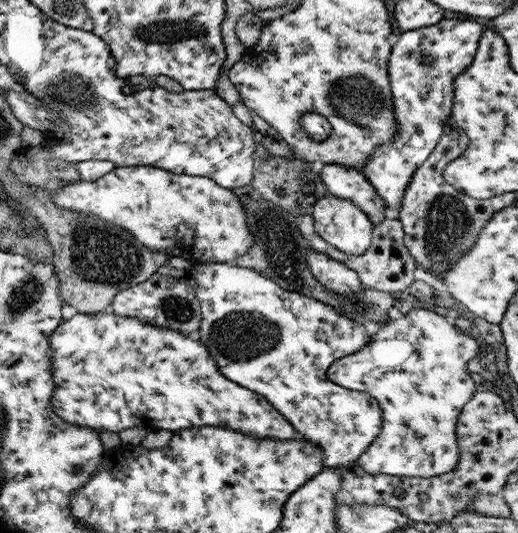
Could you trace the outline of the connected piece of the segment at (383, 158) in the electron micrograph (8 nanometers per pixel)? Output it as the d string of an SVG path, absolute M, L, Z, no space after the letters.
M444 18L424 29L402 31L393 45L391 90L396 90L392 98L396 98L397 133L393 141L374 149L360 170L388 209L400 211L416 169L439 144L444 123L451 118L455 76L471 65L484 29L486 27L476 21Z

